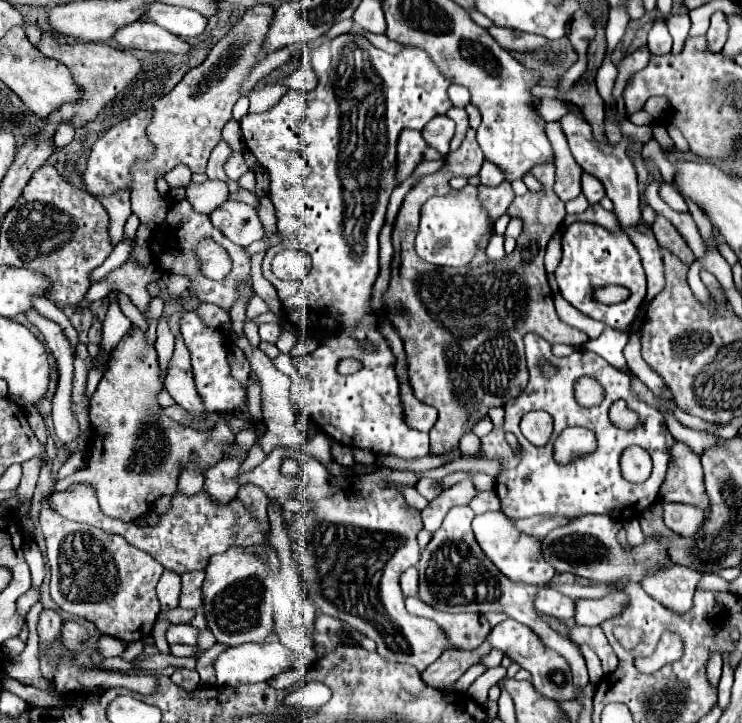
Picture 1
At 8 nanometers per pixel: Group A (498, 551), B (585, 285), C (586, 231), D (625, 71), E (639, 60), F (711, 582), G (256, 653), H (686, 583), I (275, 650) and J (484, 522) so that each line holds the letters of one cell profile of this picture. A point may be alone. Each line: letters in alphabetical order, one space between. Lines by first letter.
A J
B C
D E
F
G I
H

